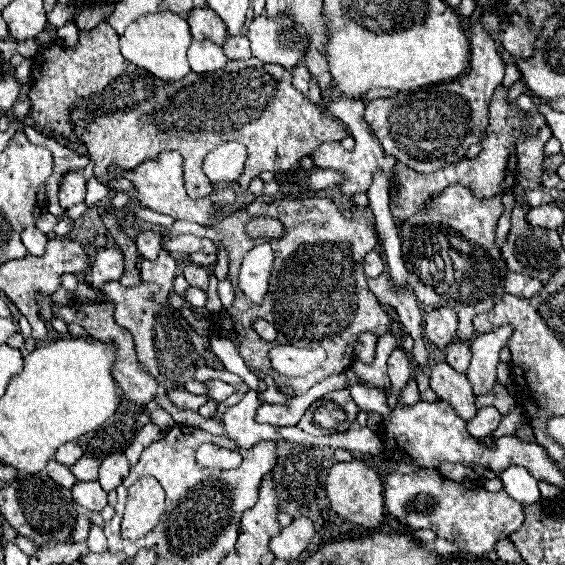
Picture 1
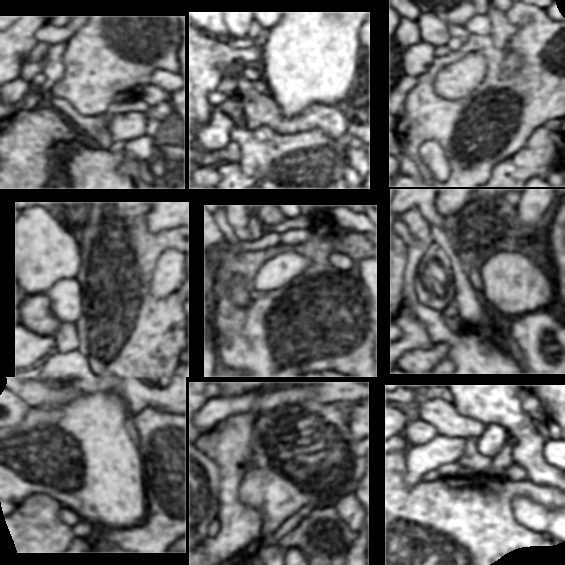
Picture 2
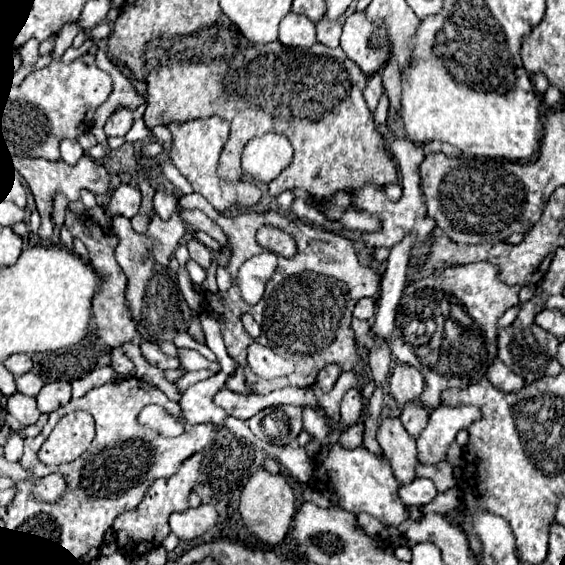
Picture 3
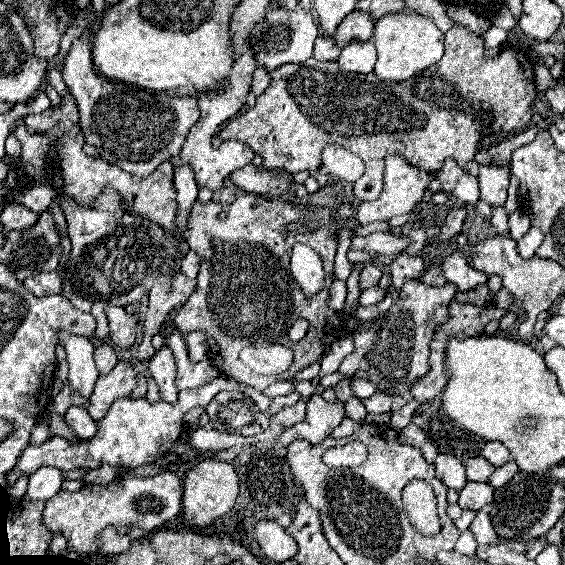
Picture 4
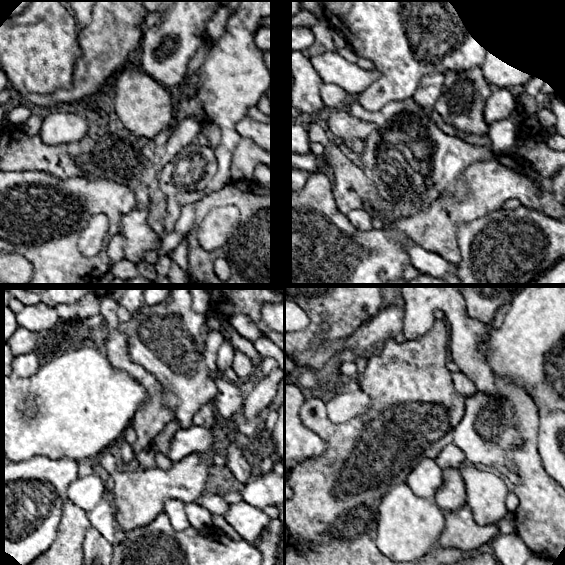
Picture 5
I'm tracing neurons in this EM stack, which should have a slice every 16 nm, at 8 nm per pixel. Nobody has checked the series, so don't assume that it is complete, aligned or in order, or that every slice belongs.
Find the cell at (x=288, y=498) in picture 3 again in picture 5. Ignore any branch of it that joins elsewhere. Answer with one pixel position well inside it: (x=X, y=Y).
(x=143, y=105)

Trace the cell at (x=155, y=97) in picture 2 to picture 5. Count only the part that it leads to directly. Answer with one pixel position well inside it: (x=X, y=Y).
(x=198, y=517)

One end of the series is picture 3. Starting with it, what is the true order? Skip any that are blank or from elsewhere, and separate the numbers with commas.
3, 1, 2, 4, 5

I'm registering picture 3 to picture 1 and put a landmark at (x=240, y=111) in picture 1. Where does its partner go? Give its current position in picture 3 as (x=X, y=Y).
(x=305, y=103)

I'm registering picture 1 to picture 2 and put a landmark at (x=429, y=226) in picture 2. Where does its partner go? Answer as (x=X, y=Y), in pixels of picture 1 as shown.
(x=280, y=427)

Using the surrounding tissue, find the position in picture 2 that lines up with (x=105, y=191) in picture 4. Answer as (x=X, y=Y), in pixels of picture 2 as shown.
(x=245, y=498)

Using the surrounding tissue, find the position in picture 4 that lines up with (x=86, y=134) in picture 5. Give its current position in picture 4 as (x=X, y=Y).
(x=267, y=519)

